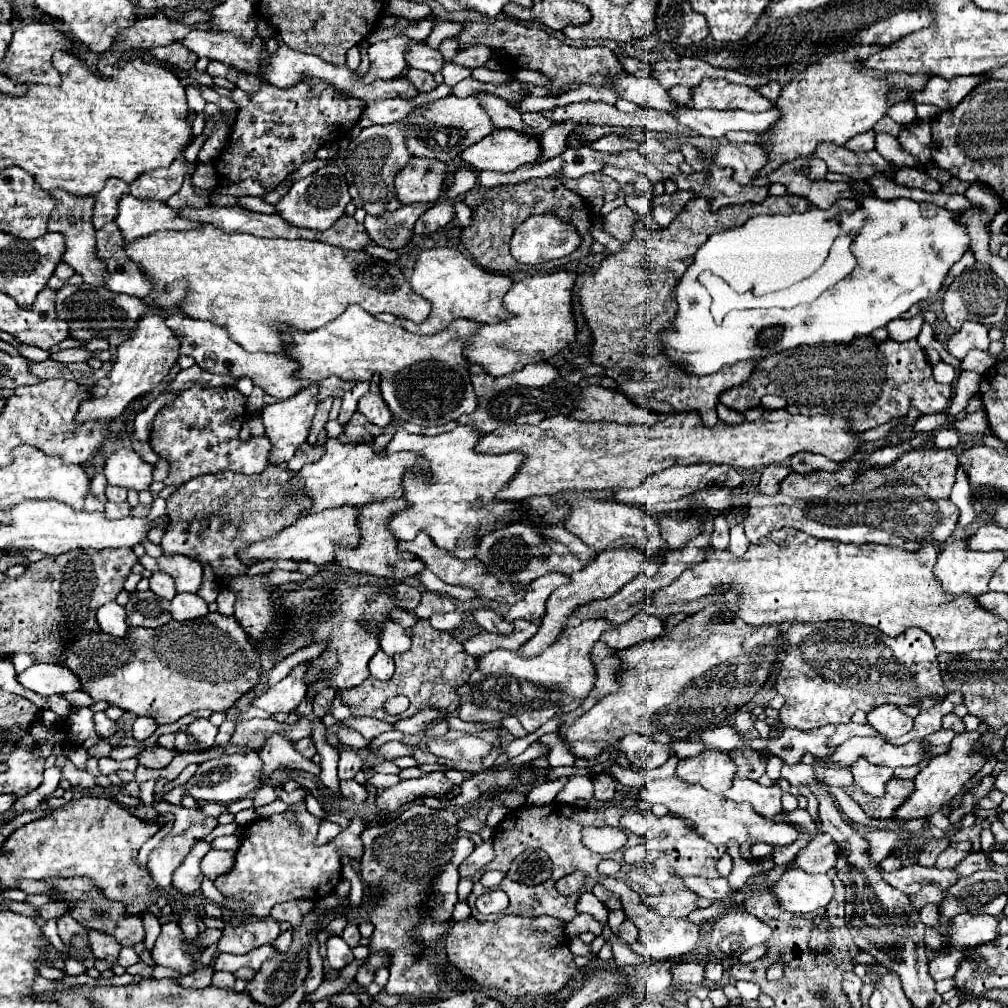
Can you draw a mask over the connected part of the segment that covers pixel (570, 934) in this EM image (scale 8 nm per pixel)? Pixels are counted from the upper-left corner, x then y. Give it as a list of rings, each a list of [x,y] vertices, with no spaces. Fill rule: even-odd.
[[[579,914],[566,926],[564,933],[567,939],[572,940],[584,932],[592,932],[595,936],[599,936],[602,929],[603,926],[590,914]]]

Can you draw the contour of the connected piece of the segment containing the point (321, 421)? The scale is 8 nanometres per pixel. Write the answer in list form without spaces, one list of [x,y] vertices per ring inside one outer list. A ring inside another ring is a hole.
[[[324,399],[318,403],[318,409],[316,409],[316,417],[312,421],[312,429],[310,429],[310,435],[308,435],[308,443],[316,443],[318,435],[322,433],[326,421],[328,421],[328,413],[330,413],[330,407],[332,407],[332,399]]]

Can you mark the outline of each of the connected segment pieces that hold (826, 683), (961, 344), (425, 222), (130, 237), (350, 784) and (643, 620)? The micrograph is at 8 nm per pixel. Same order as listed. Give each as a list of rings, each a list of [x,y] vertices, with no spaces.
[[[820,621],[814,625],[788,625],[784,629],[784,661],[780,663],[780,673],[776,673],[776,691],[784,695],[786,705],[792,707],[792,711],[778,711],[780,721],[784,727],[808,731],[818,729],[828,723],[848,723],[852,713],[856,709],[862,709],[868,713],[868,705],[884,705],[884,703],[896,703],[896,705],[918,705],[920,711],[930,709],[944,701],[946,689],[942,685],[940,667],[936,659],[936,647],[932,643],[932,637],[924,633],[922,629],[908,629],[900,637],[880,637],[878,633],[872,633],[872,627],[860,625],[860,623],[848,623],[848,621]]]
[[[966,321],[958,333],[952,335],[948,341],[948,351],[956,359],[962,359],[970,349],[980,349],[986,351],[990,345],[988,339],[988,327],[976,321]]]
[[[436,203],[434,207],[430,207],[414,225],[414,233],[422,235],[422,233],[434,233],[436,229],[444,227],[450,219],[454,217],[454,205],[450,203]]]
[[[124,195],[120,199],[120,213],[116,223],[126,241],[136,241],[162,229],[182,231],[202,227],[200,221],[182,219],[176,209],[170,209],[162,201],[140,201],[132,195]]]
[[[342,781],[342,783],[340,783],[340,791],[342,791],[342,795],[344,795],[346,799],[350,799],[350,801],[354,801],[354,803],[362,803],[362,801],[366,801],[366,797],[368,797],[366,787],[358,785],[356,781]]]
[[[640,611],[628,623],[616,627],[614,631],[604,633],[602,641],[612,649],[626,649],[656,639],[662,633],[664,633],[664,623],[656,615],[648,615],[646,611]]]

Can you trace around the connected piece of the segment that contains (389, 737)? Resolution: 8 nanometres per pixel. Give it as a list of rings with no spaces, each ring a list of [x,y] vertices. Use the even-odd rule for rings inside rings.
[[[393,730],[389,732],[384,732],[378,737],[374,738],[370,741],[368,749],[372,749],[373,747],[380,746],[388,741],[397,740],[402,741],[404,738],[404,734],[398,730]]]

